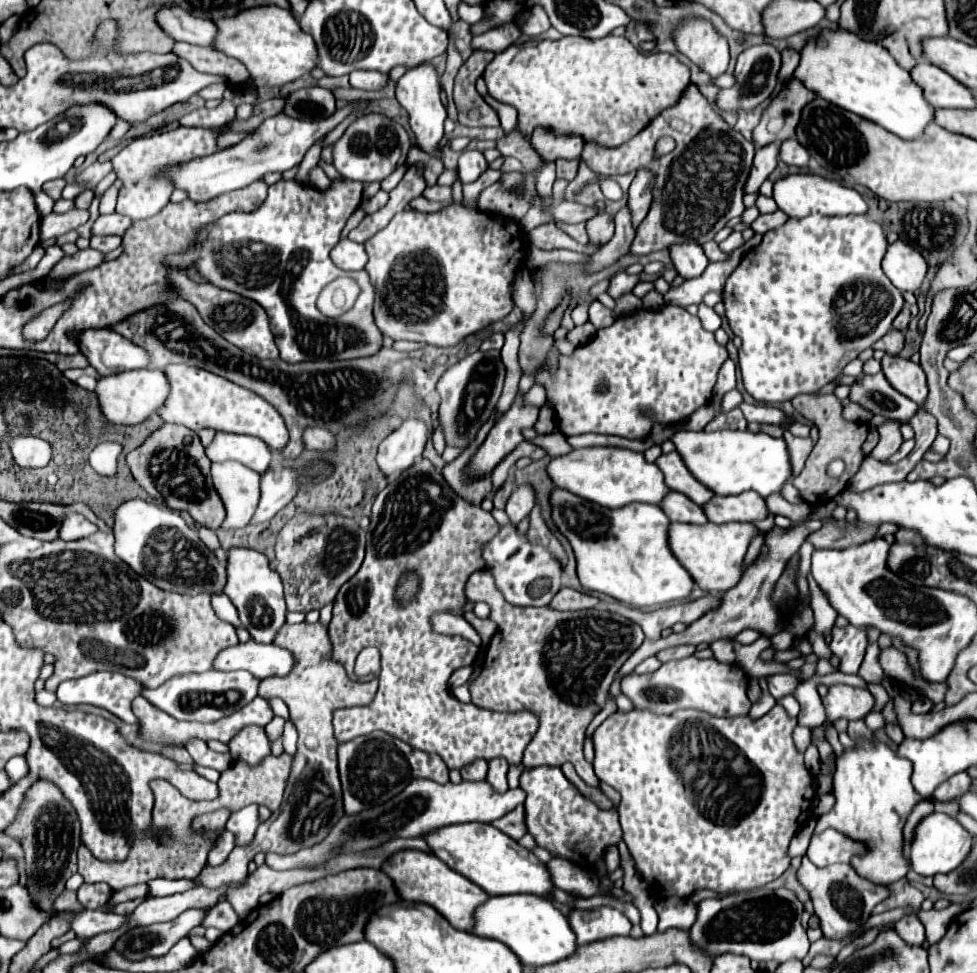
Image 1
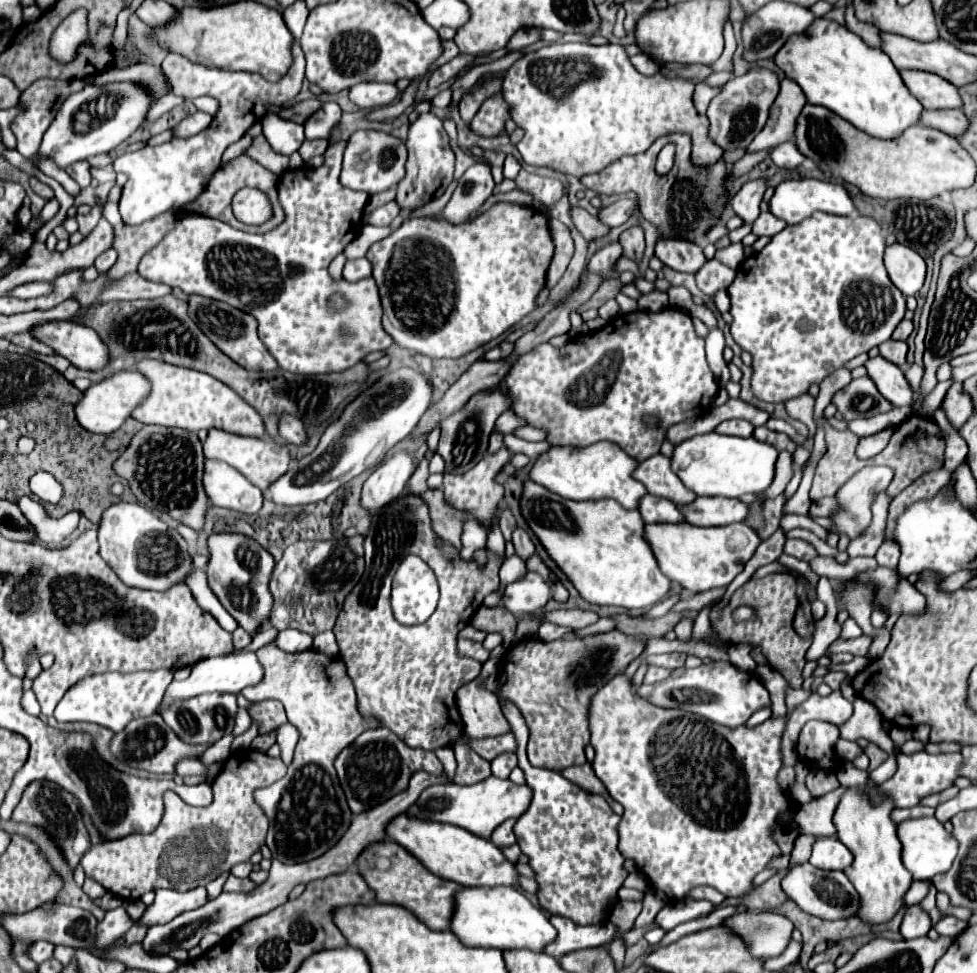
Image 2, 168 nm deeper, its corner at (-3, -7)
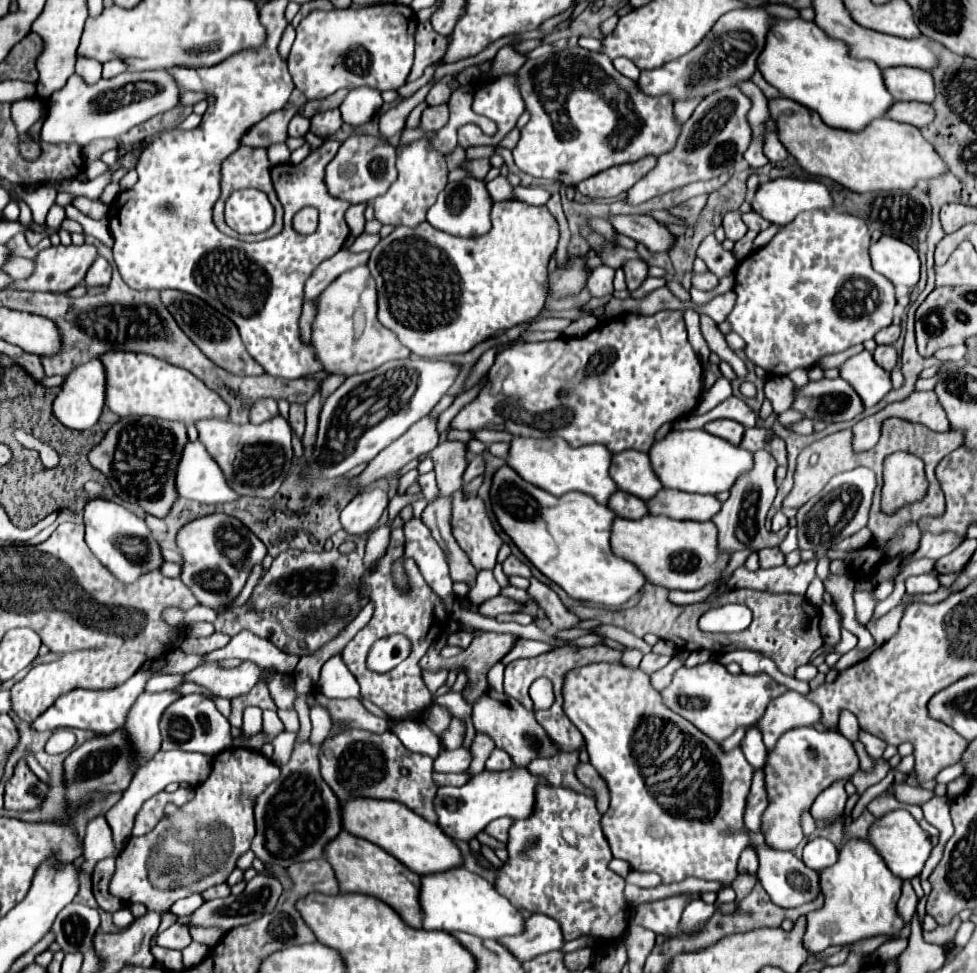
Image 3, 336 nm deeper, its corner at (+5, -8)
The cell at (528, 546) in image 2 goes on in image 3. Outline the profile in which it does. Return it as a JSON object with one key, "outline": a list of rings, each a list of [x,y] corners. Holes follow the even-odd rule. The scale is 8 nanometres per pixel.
{"outline":[[[511,554],[505,562],[503,562],[503,572],[507,574],[507,576],[511,576],[511,574],[517,574],[517,576],[525,576],[525,578],[531,578],[531,568],[525,564],[525,562],[521,562],[515,554]]]}

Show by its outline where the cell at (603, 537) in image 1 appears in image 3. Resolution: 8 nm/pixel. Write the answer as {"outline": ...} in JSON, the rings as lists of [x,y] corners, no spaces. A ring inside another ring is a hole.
{"outline":[[[503,466],[493,476],[491,486],[491,506],[493,512],[501,524],[501,528],[511,536],[511,540],[517,544],[517,548],[531,560],[535,568],[541,570],[549,580],[559,584],[573,600],[579,602],[591,602],[605,608],[621,608],[631,598],[641,594],[643,586],[647,584],[647,578],[641,574],[641,570],[625,560],[619,558],[611,548],[611,526],[617,514],[609,506],[601,506],[595,502],[589,494],[579,492],[567,492],[563,496],[553,496],[537,486],[531,486],[529,482],[521,480],[521,476],[511,470],[509,466]]]}

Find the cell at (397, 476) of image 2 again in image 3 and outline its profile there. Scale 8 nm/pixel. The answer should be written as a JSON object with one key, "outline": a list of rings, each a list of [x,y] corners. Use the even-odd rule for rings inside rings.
{"outline":[[[381,488],[361,490],[341,512],[341,524],[349,534],[367,534],[375,528],[383,510],[389,504],[389,496]]]}

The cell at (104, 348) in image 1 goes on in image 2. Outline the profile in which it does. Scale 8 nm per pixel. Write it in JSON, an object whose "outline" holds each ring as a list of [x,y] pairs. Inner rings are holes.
{"outline":[[[45,321],[29,329],[33,337],[79,369],[103,369],[109,363],[109,349],[93,329],[77,321]]]}

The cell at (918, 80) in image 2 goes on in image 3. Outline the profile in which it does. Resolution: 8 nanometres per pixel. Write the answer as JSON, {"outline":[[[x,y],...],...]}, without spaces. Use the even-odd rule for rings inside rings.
{"outline":[[[887,68],[883,72],[885,86],[893,94],[895,100],[911,100],[911,102],[927,102],[931,104],[935,98],[935,82],[933,76],[919,68]]]}

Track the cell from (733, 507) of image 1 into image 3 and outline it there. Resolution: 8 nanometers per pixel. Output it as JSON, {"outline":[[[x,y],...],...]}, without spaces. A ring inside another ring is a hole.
{"outline":[[[661,490],[661,494],[653,496],[649,502],[651,514],[661,514],[675,520],[695,520],[707,522],[721,510],[721,502],[715,496],[705,494],[689,494],[679,490]]]}

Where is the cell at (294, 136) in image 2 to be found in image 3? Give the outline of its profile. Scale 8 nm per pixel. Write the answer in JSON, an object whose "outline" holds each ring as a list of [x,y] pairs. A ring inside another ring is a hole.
{"outline":[[[297,114],[297,116],[289,122],[287,136],[289,136],[289,138],[303,138],[307,132],[309,132],[309,118],[303,118],[303,116]]]}

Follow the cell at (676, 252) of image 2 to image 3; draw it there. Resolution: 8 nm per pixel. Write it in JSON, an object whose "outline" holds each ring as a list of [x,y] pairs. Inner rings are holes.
{"outline":[[[615,216],[615,218],[611,218],[611,224],[613,224],[613,228],[615,228],[619,234],[629,236],[629,238],[633,238],[635,242],[645,244],[651,252],[669,252],[671,242],[675,242],[675,236],[673,236],[663,224],[659,224],[659,222],[657,222],[655,218],[651,218],[651,216]]]}

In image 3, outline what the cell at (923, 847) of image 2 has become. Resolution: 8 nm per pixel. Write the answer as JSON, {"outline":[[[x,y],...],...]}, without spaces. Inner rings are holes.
{"outline":[[[895,810],[885,814],[883,818],[877,818],[869,830],[869,840],[875,844],[875,848],[887,862],[889,870],[903,880],[911,880],[919,876],[923,870],[923,864],[927,862],[933,850],[929,834],[919,826],[919,822],[907,810]]]}

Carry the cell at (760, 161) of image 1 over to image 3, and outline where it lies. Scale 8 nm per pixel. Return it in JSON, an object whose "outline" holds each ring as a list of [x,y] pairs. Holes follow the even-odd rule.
{"outline":[[[733,210],[729,214],[725,214],[723,218],[723,228],[725,228],[725,234],[729,240],[737,242],[745,232],[747,232],[747,226],[741,222],[741,212],[739,210]]]}

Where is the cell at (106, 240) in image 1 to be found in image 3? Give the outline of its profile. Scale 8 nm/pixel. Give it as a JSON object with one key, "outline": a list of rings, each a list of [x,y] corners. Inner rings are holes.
{"outline":[[[99,256],[93,262],[93,266],[87,270],[85,284],[87,286],[107,286],[109,282],[111,282],[111,266],[103,256]]]}

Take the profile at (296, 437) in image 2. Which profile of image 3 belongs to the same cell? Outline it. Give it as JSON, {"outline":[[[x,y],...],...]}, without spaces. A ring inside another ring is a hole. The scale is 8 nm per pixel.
{"outline":[[[271,398],[257,400],[257,402],[251,406],[251,422],[253,422],[253,424],[267,422],[269,418],[275,418],[277,414],[279,414],[277,402],[275,402],[275,400],[271,400]]]}

